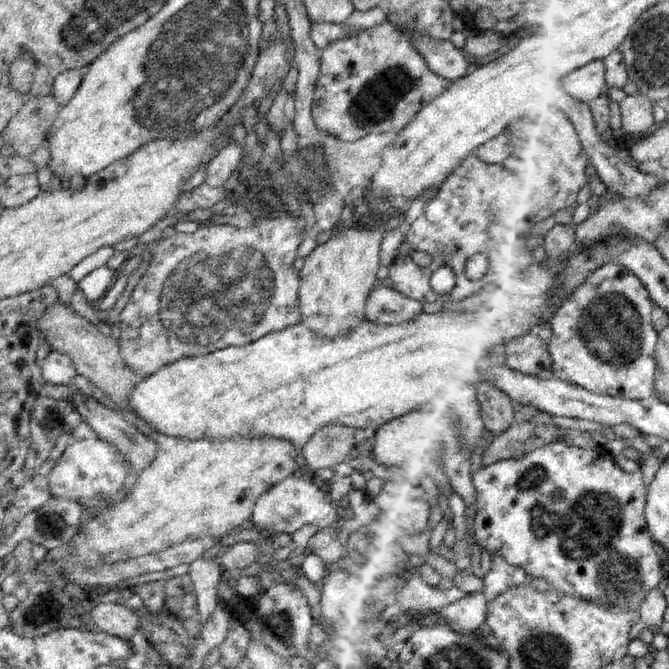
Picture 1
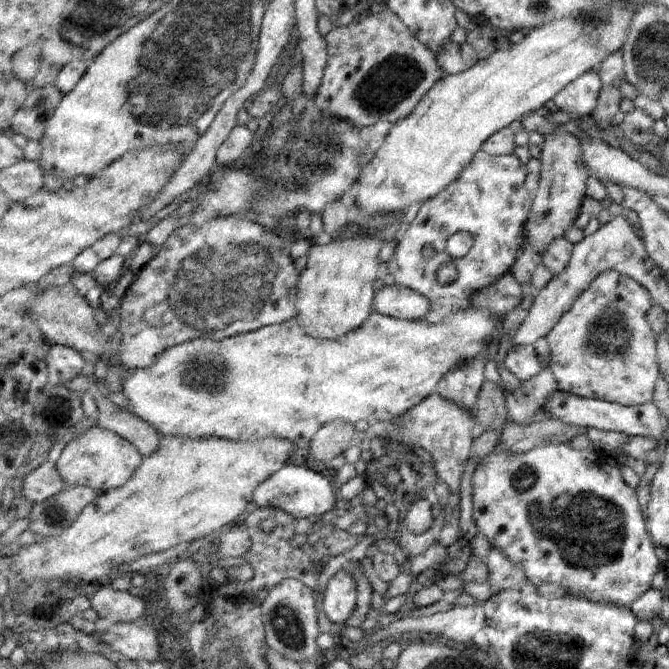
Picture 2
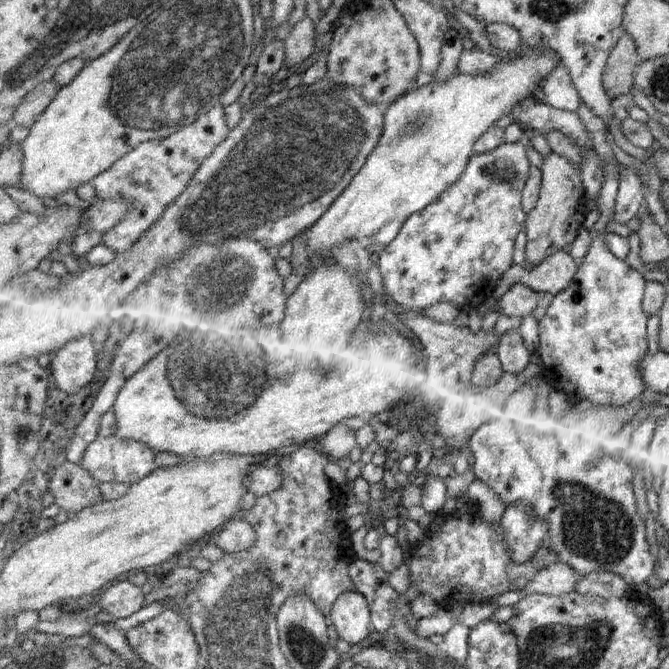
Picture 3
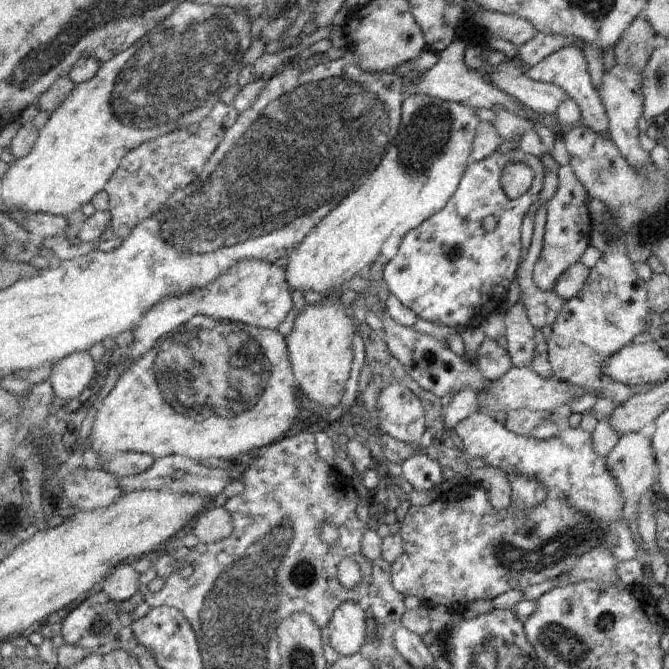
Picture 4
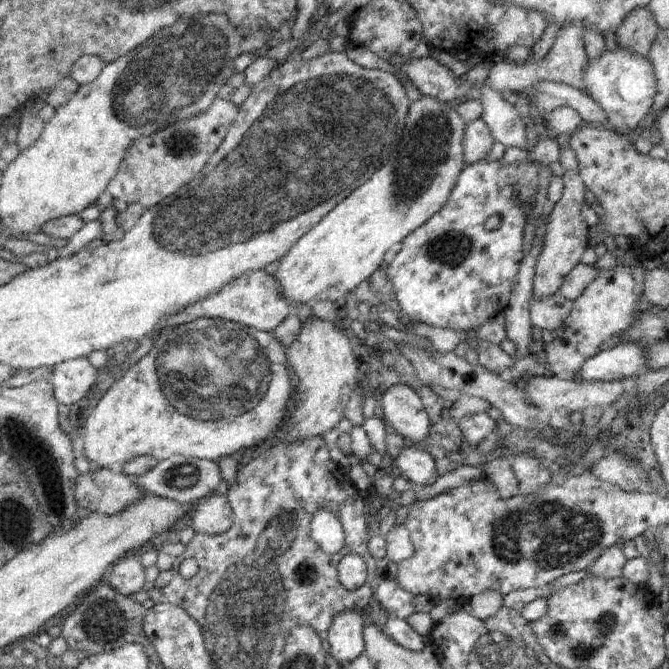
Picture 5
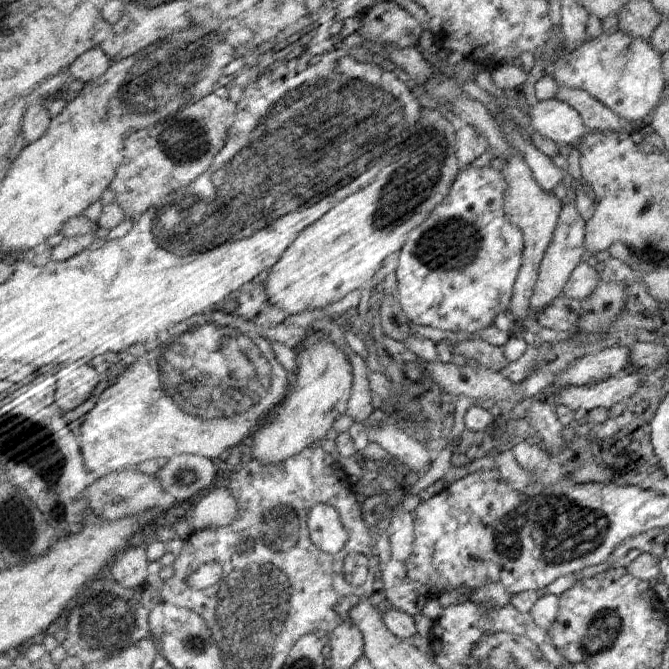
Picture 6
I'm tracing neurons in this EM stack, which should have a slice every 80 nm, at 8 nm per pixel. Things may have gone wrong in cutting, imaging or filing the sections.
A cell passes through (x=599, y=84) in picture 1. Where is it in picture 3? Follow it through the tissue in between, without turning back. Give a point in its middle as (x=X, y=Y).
(x=560, y=91)

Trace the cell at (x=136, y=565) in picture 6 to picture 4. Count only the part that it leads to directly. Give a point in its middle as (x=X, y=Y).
(x=123, y=583)

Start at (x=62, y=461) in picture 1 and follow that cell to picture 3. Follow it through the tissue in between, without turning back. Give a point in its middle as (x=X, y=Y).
(x=113, y=459)

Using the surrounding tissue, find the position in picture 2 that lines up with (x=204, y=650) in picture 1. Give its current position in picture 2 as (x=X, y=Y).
(x=206, y=642)

